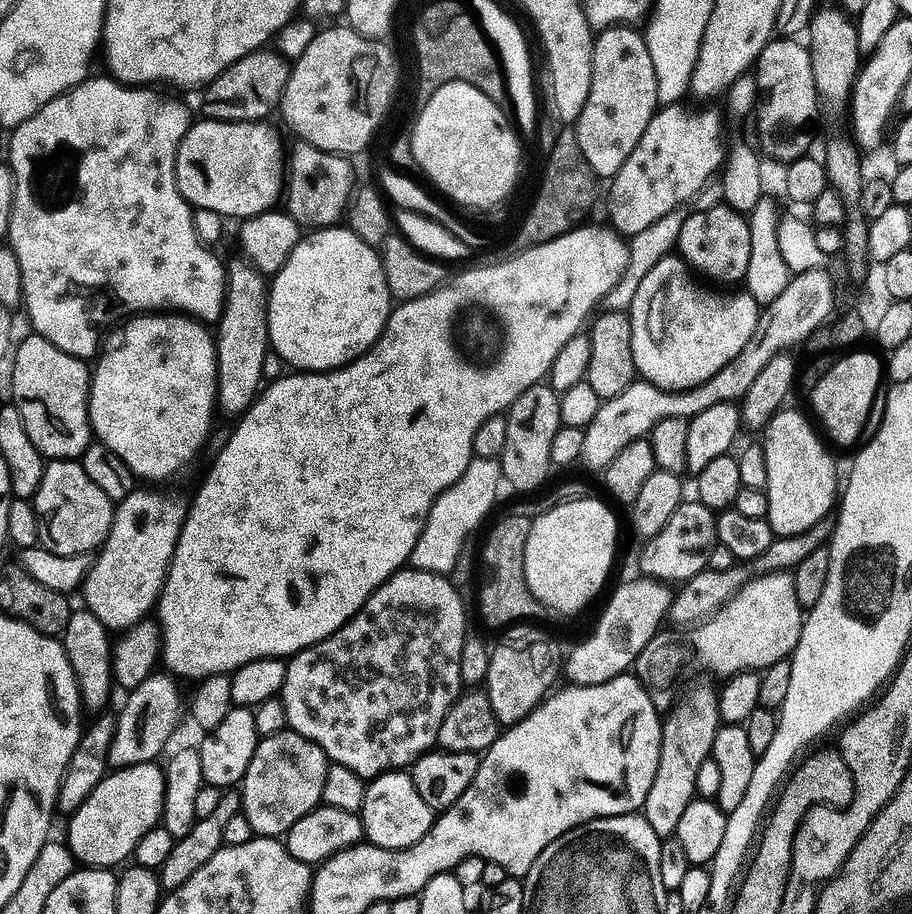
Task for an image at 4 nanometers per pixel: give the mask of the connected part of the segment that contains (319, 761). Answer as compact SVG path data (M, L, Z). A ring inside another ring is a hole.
M283 730L273 736L263 737L257 743L254 762L250 762L250 770L244 775L242 785L242 814L250 822L253 833L260 838L281 837L294 822L321 807L329 769L330 761L324 751L296 732Z

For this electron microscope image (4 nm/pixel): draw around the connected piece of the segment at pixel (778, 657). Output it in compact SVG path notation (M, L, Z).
M791 571L755 577L722 611L692 630L698 646L695 663L723 678L774 666L796 651L805 619L806 612L798 602L796 578Z

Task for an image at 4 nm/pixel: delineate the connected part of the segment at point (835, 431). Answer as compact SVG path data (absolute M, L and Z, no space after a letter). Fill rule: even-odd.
M864 350L849 351L840 358L845 360L838 361L812 388L811 415L818 421L823 435L840 448L855 449L865 439L864 431L868 428L872 407L880 396L880 383L886 380L885 361L872 352L860 351Z

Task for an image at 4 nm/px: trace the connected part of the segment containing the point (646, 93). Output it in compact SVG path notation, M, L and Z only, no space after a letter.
M632 26L605 28L594 40L590 98L574 131L586 162L600 178L615 178L620 173L661 107L648 42L643 31L636 31L640 30Z

